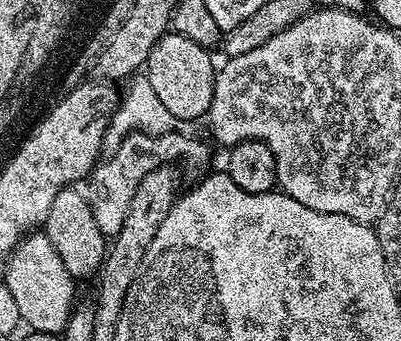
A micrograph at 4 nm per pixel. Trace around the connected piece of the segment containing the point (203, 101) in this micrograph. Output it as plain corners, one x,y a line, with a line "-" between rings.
168,32
152,48
144,67
144,76
172,116
193,123
194,118
205,119
209,115
216,73
216,62
214,66
210,54
211,51
196,44
196,40
188,40
188,36
173,32

